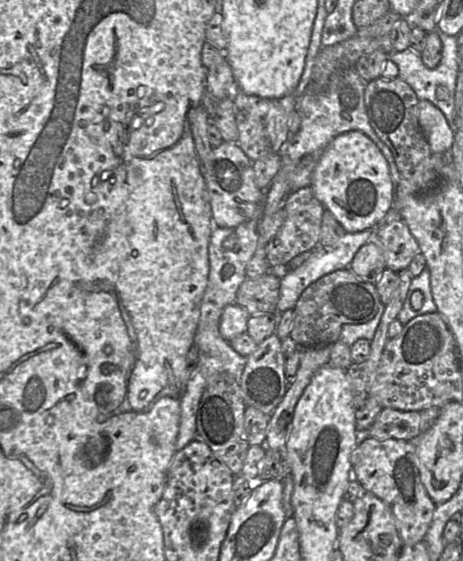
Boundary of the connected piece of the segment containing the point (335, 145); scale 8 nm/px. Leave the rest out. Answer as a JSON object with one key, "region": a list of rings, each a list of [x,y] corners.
{"region":[[[357,130],[342,133],[331,141],[313,171],[310,187],[346,233],[372,227],[389,211],[394,200],[387,160],[376,144]]]}

